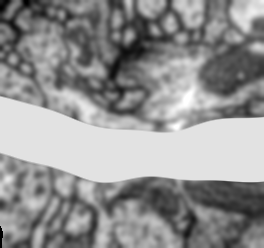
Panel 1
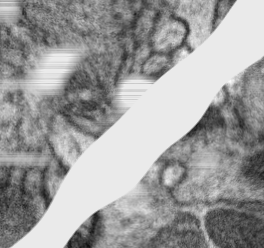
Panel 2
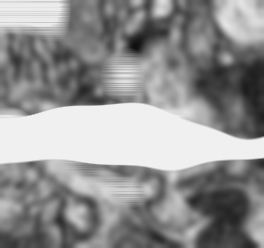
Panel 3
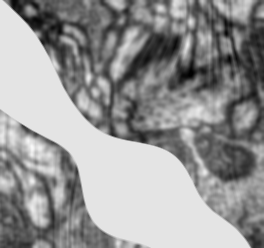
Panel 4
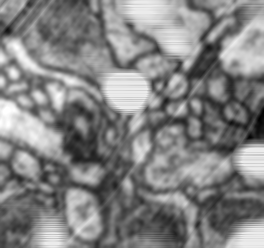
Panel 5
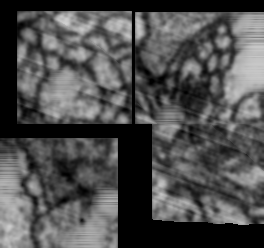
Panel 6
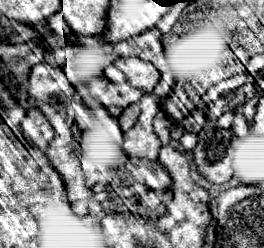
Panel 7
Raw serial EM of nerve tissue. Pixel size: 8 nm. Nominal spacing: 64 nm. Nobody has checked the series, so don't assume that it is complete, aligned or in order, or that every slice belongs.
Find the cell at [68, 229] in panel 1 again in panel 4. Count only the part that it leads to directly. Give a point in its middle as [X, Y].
[37, 205]

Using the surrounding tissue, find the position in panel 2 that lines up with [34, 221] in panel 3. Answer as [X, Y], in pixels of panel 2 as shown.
[19, 172]

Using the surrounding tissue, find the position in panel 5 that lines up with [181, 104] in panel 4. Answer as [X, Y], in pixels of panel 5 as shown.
[200, 156]

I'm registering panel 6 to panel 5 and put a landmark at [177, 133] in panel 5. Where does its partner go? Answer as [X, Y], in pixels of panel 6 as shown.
[69, 63]

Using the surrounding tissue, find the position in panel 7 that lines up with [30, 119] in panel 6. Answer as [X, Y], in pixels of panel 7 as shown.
[58, 149]

